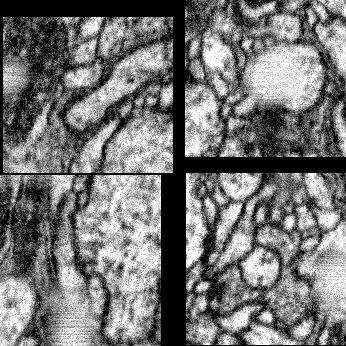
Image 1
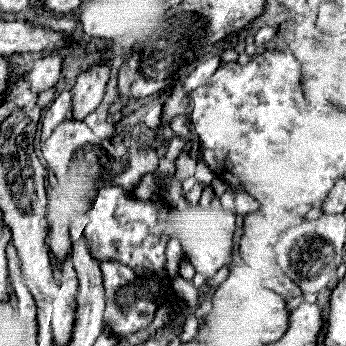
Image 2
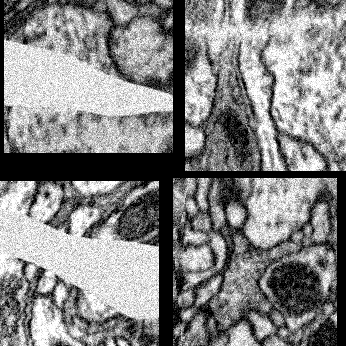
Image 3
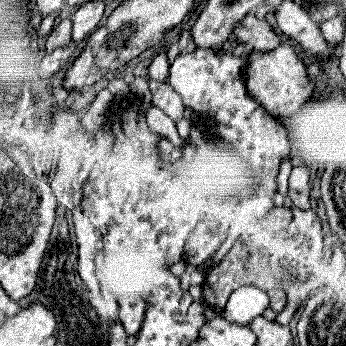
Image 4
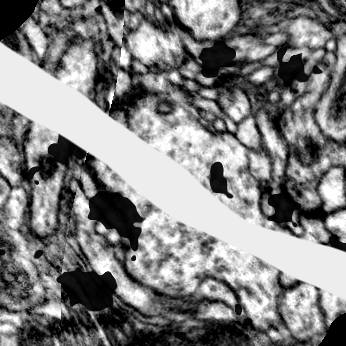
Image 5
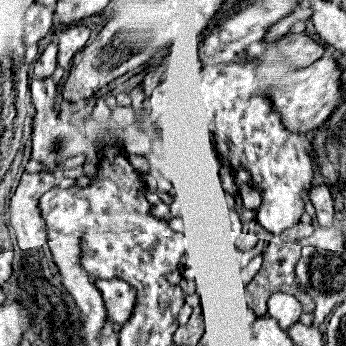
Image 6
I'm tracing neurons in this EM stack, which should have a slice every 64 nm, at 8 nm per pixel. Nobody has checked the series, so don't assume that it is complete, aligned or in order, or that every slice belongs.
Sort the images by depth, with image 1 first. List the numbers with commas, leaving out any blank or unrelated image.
1, 5, 4, 6, 3, 2

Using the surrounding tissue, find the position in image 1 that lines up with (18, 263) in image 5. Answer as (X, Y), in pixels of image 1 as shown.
(38, 123)

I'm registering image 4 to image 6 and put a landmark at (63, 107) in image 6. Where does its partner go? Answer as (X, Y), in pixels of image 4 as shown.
(75, 88)

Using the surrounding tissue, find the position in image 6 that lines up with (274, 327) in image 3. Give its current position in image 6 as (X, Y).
(306, 313)

